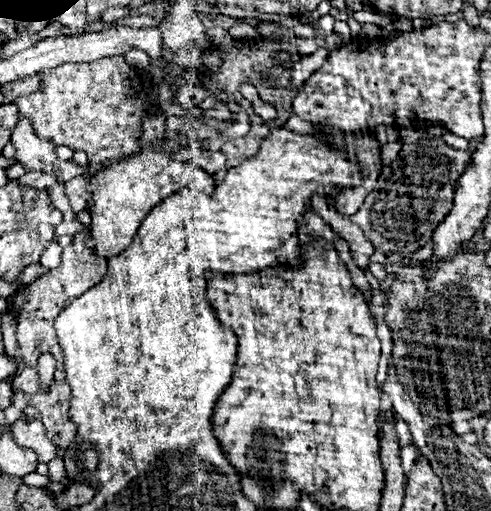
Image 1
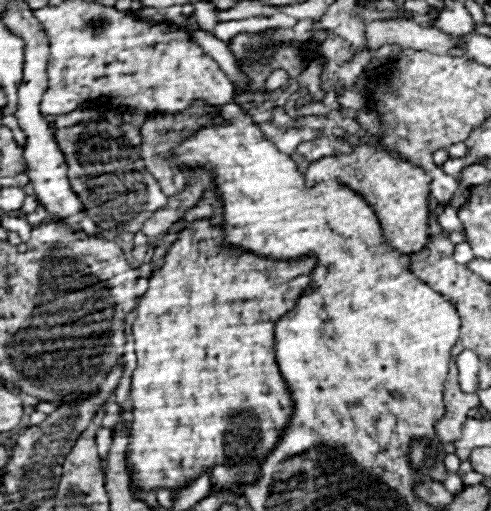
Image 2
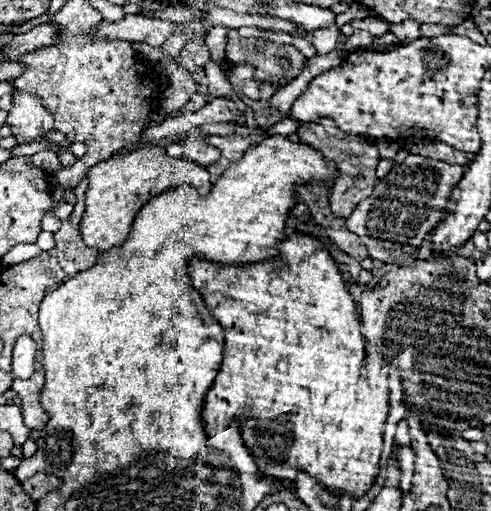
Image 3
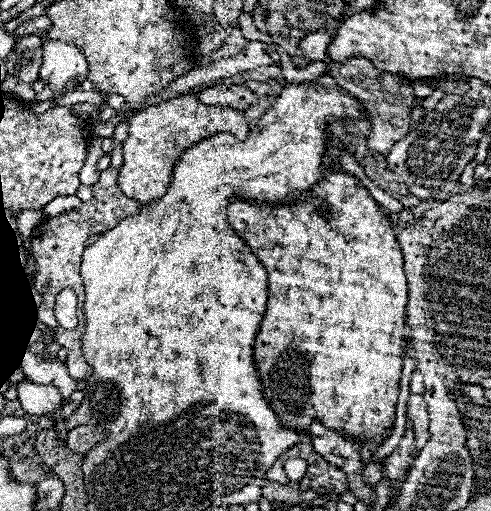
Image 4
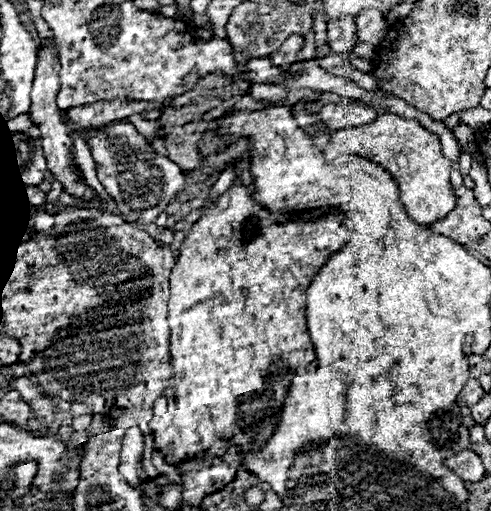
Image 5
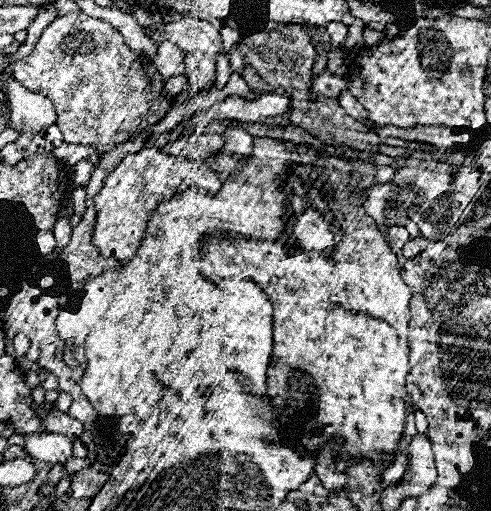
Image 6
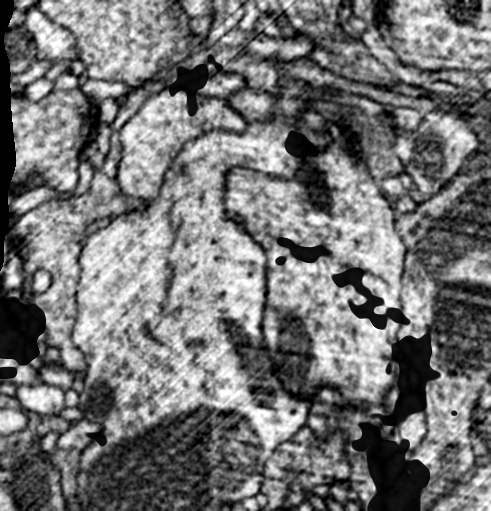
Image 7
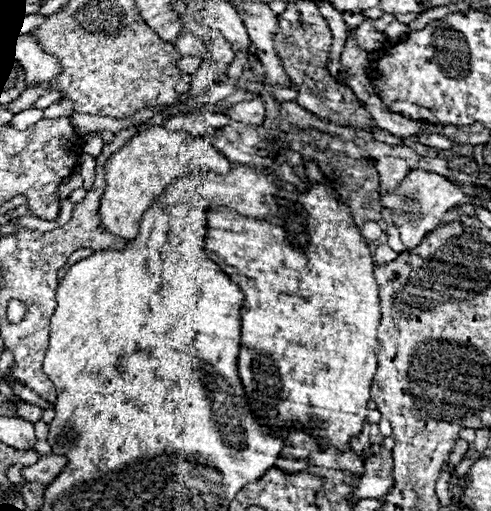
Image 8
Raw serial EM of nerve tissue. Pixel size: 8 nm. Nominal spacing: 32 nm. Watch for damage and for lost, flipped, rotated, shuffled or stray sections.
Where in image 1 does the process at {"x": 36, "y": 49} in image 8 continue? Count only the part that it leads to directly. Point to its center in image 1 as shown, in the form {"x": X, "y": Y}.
{"x": 37, "y": 155}

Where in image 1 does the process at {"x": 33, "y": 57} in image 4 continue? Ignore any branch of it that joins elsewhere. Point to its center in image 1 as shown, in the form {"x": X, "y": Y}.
{"x": 4, "y": 121}

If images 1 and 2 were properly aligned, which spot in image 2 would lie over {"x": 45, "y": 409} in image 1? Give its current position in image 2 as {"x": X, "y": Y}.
{"x": 465, "y": 406}

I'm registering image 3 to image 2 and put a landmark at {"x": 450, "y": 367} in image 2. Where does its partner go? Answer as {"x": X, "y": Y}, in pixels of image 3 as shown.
{"x": 42, "y": 355}

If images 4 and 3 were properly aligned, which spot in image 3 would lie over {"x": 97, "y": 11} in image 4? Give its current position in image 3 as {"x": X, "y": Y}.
{"x": 64, "y": 60}

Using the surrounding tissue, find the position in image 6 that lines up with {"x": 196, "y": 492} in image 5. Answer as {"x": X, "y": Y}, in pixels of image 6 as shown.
{"x": 360, "y": 499}

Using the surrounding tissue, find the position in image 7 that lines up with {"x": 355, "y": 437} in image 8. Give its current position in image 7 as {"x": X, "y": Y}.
{"x": 386, "y": 389}

